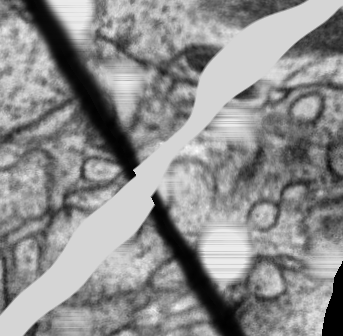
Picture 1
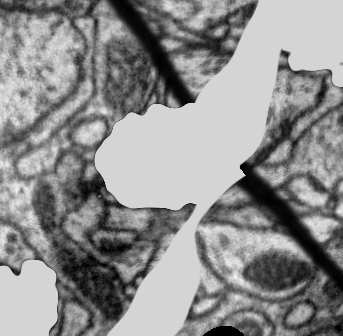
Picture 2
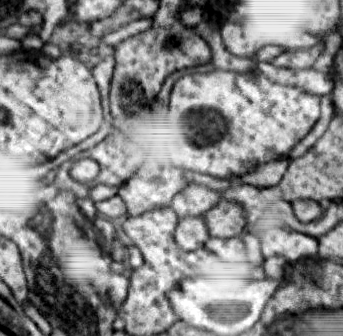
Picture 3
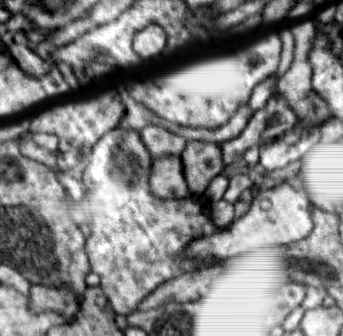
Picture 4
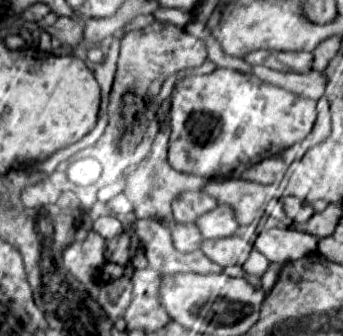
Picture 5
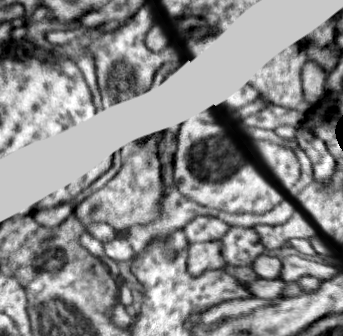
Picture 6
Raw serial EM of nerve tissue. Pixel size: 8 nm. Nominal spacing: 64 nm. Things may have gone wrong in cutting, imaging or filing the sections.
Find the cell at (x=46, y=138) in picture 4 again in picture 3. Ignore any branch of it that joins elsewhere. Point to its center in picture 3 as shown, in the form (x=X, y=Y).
(x=101, y=193)

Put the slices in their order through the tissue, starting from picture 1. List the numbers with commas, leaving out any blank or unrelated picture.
1, 2, 5, 3, 6, 4

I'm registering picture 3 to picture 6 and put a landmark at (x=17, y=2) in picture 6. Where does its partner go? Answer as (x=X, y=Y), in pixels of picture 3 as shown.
(x=37, y=14)

